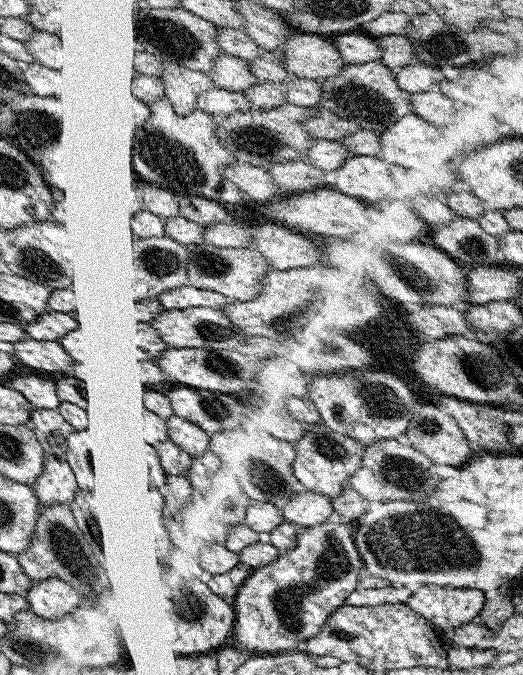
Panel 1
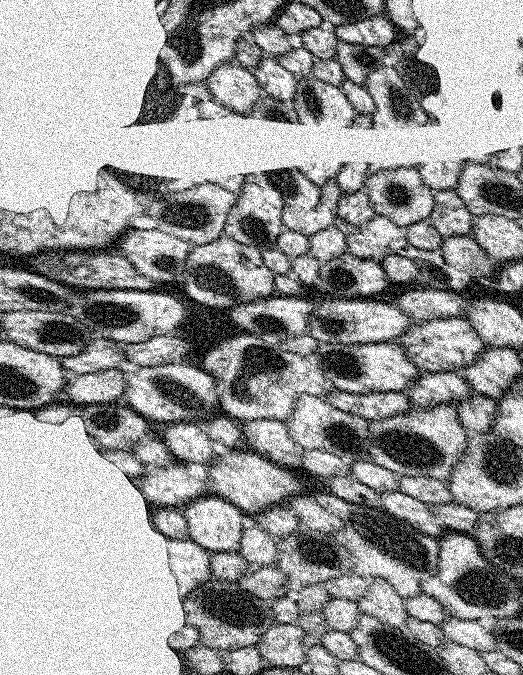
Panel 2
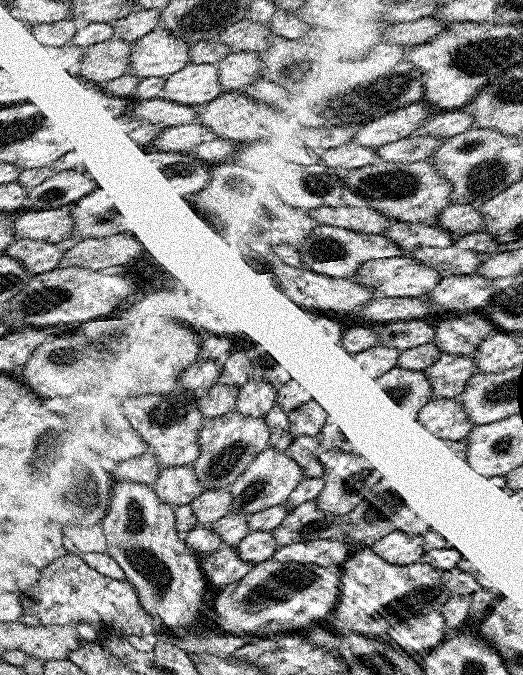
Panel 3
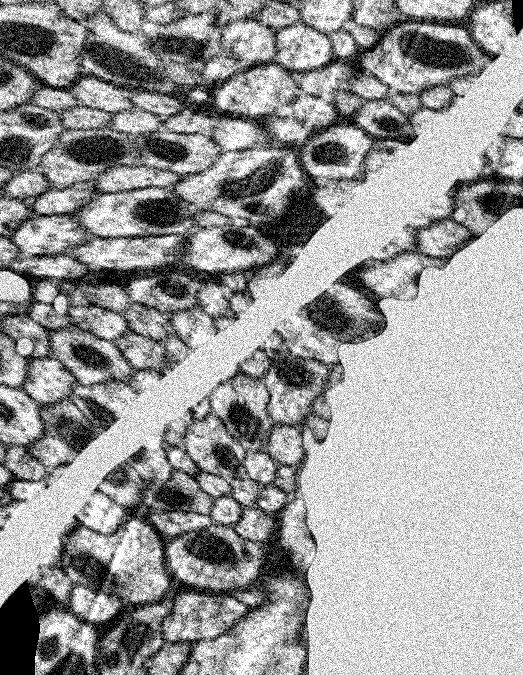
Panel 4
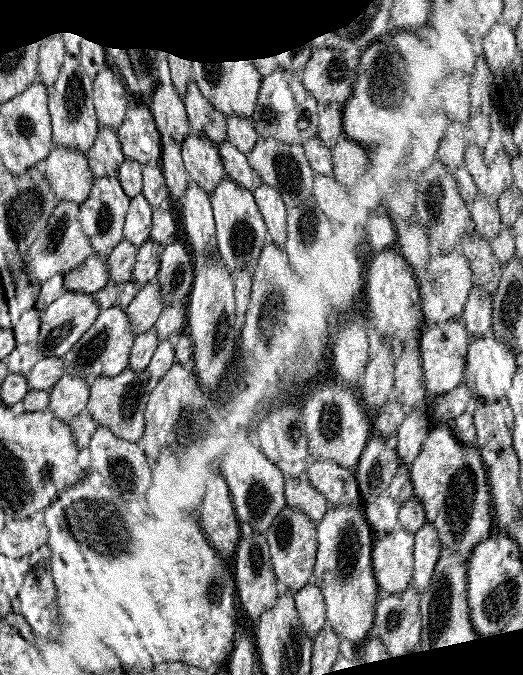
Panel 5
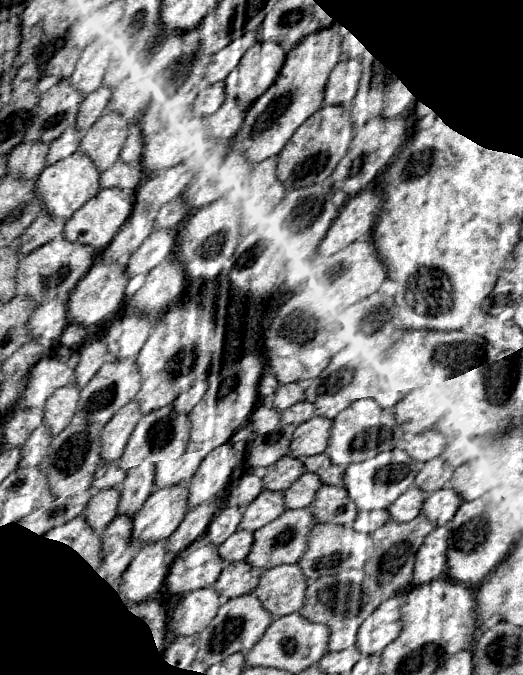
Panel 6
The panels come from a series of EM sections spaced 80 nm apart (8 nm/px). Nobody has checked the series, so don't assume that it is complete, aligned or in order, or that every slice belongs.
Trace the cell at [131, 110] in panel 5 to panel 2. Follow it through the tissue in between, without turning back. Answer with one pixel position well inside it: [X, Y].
[462, 255]

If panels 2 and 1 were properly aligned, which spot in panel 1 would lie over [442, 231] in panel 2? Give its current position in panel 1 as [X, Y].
[57, 413]

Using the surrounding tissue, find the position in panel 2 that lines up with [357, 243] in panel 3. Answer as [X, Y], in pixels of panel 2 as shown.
[383, 381]

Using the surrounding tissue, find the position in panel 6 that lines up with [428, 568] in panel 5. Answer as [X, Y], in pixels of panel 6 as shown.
[239, 39]

